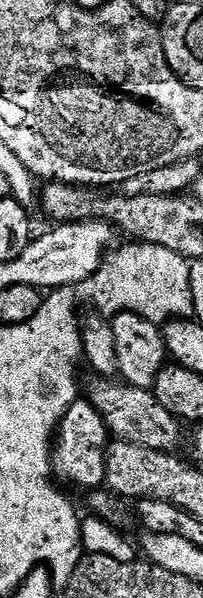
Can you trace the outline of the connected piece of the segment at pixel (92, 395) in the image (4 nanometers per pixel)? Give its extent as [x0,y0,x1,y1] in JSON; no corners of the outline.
[86,378,183,452]

